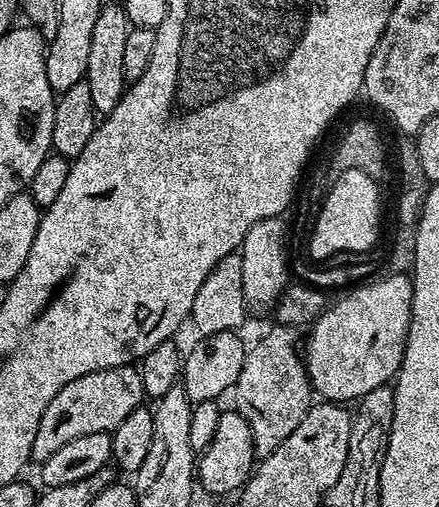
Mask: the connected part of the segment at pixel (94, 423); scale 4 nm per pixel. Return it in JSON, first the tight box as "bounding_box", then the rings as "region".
{"bounding_box":[31,364,145,464],"region":[[[134,364],[88,372],[88,376],[64,384],[64,388],[52,396],[52,404],[44,408],[44,416],[40,416],[40,428],[36,428],[36,440],[32,440],[31,459],[38,464],[46,462],[56,448],[64,448],[64,444],[76,440],[76,436],[92,436],[92,432],[110,434],[128,412],[143,405],[145,394],[138,366]]]}

